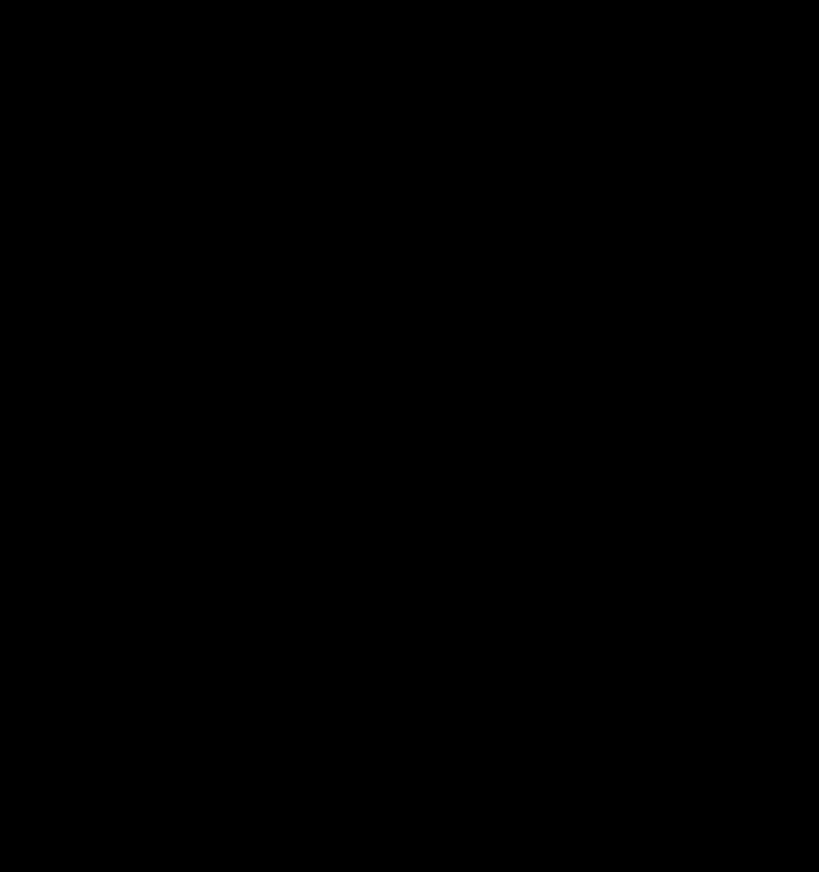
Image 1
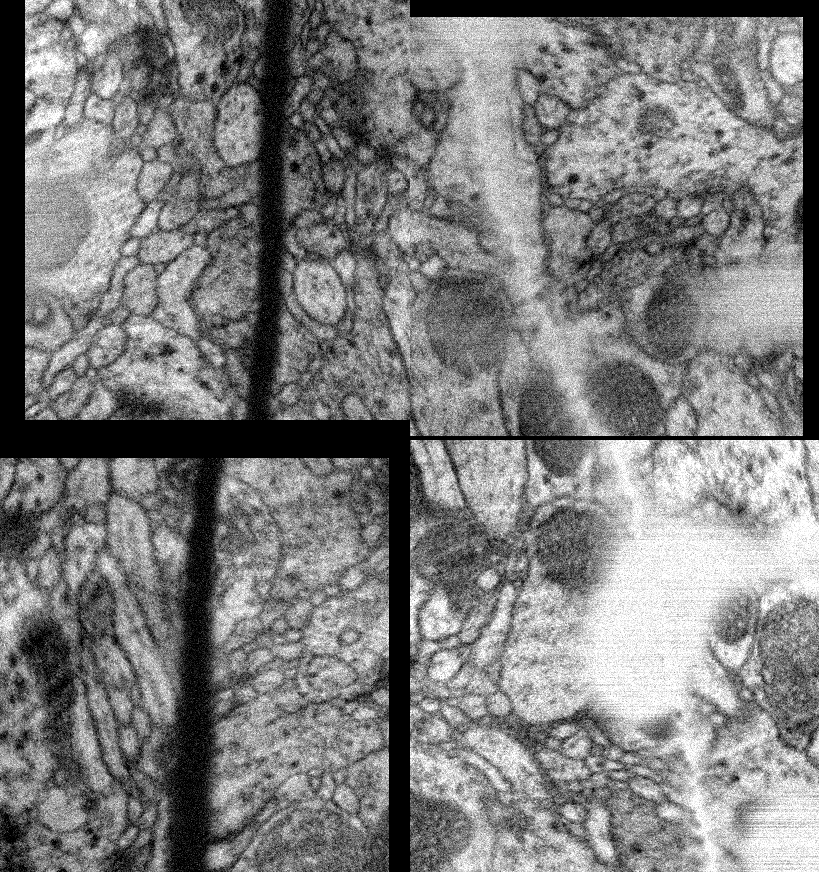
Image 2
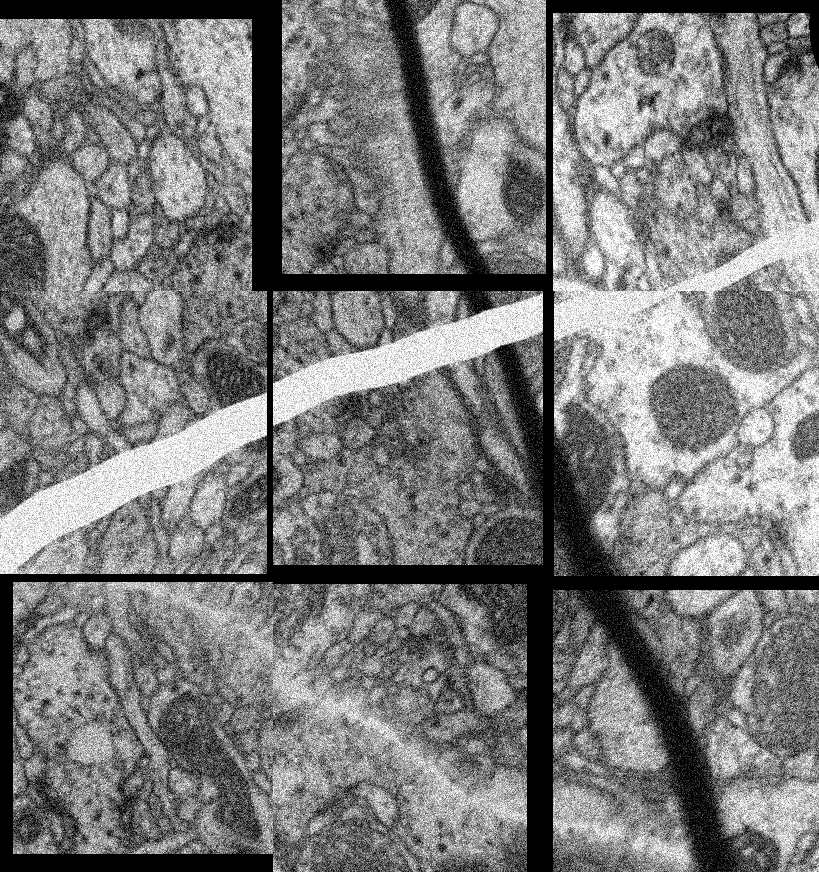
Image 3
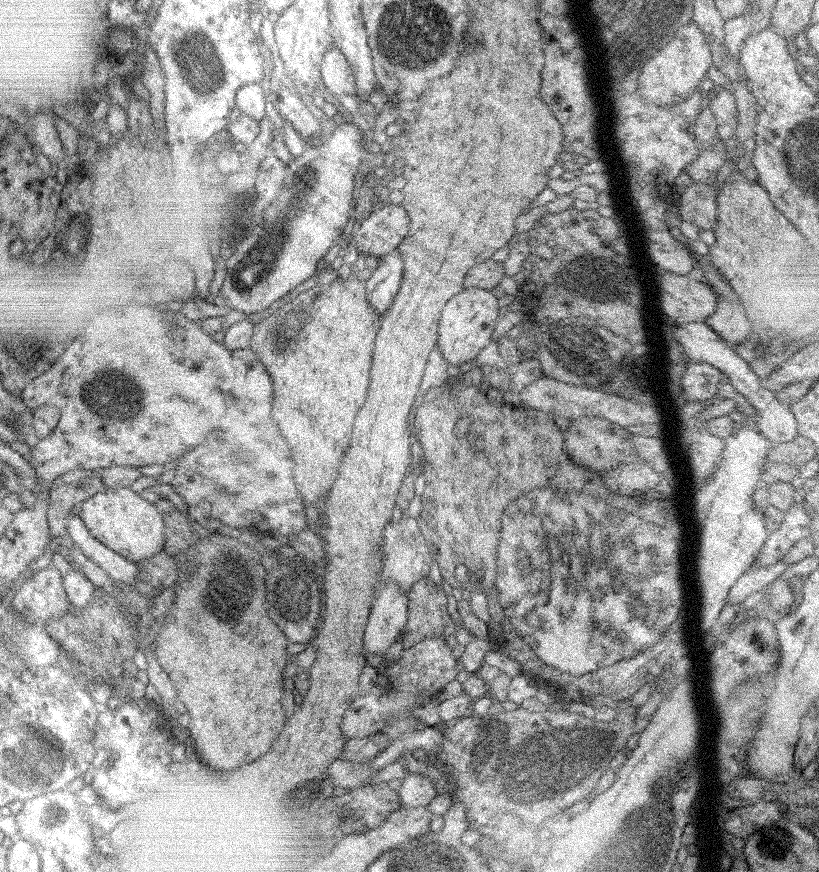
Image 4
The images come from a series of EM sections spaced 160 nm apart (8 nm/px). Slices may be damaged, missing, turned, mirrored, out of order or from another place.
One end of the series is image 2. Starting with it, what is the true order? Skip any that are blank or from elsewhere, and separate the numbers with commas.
2, 3, 4

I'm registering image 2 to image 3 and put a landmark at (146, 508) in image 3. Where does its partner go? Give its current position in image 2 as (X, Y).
(123, 415)

